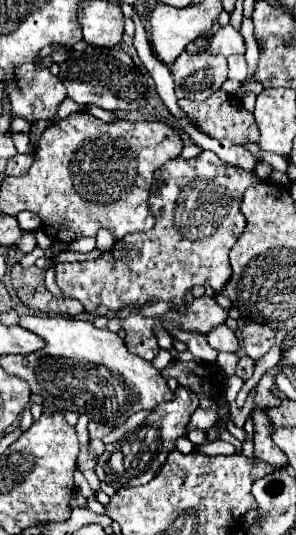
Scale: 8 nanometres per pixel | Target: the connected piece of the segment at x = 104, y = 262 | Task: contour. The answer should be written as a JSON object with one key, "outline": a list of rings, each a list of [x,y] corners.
{"outline":[[[202,151],[194,159],[168,161],[158,169],[156,179],[148,199],[148,209],[156,219],[150,231],[126,235],[94,261],[54,265],[62,293],[80,301],[86,311],[106,305],[118,313],[128,305],[168,301],[172,309],[184,313],[186,291],[200,285],[220,293],[230,281],[228,251],[244,233],[240,203],[244,191],[260,181],[256,173],[232,167],[212,151]]]}

